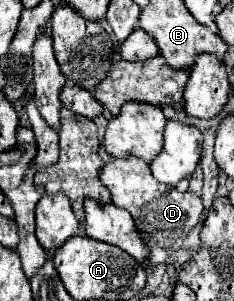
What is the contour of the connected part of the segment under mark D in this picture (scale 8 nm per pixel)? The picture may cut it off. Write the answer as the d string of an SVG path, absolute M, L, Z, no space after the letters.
M137 156L113 158L101 168L101 182L109 188L111 202L117 208L125 208L131 212L137 232L143 244L149 248L147 260L153 266L167 262L181 248L185 236L191 232L193 226L197 226L203 212L199 196L191 192L177 192L173 186L157 182L149 170L149 164Z

